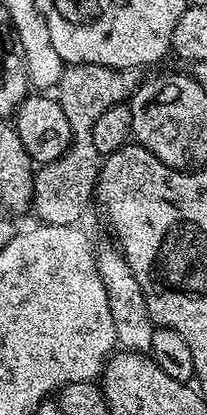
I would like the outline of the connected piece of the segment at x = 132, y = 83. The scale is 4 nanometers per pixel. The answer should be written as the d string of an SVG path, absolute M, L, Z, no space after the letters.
M79 64L78 66L69 66L62 72L61 78L57 81L55 87L55 97L57 103L63 108L63 113L67 116L67 124L71 124L73 135L67 152L63 152L63 156L59 156L59 160L46 162L36 167L33 175L33 204L31 210L32 213L37 213L36 221L38 223L46 226L77 226L80 223L79 220L84 216L89 202L91 206L94 201L97 177L101 174L103 161L102 154L91 148L89 140L91 128L95 124L95 120L99 120L99 116L103 116L103 112L107 112L107 108L128 100L142 81L143 74L138 68L123 68L120 70L119 68L107 68L103 64Z

